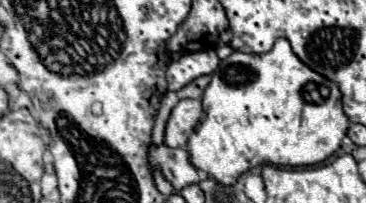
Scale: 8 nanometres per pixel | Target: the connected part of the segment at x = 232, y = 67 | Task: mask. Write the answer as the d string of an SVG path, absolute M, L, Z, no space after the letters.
M284 37L278 39L268 53L248 55L234 51L228 59L220 61L202 95L202 107L204 119L188 139L188 153L198 169L208 171L208 175L222 185L232 185L244 171L264 163L282 167L308 167L322 163L338 151L350 125L342 109L342 93L338 85L302 63Z

